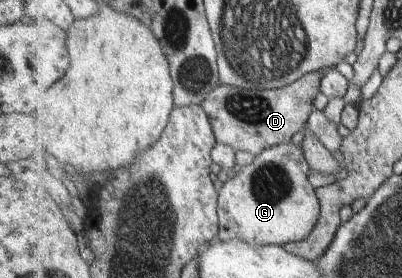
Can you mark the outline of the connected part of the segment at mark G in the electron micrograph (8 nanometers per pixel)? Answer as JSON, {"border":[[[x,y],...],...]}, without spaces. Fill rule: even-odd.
{"border":[[[293,140],[290,142],[280,143],[276,146],[264,150],[259,155],[255,156],[255,159],[245,167],[239,168],[236,172],[231,174],[229,180],[227,180],[218,195],[218,236],[219,241],[228,241],[230,239],[240,238],[243,241],[254,243],[255,245],[282,245],[285,246],[288,243],[303,241],[310,236],[314,227],[318,224],[321,217],[321,202],[317,195],[317,189],[314,189],[314,185],[310,184],[308,176],[310,176],[311,166],[305,157],[305,150],[303,144],[296,144]]]}

